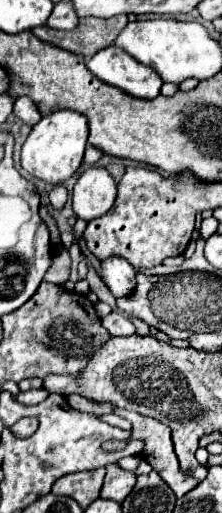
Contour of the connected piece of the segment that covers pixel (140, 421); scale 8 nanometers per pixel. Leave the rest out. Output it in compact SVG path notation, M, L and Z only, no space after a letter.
M115 409L119 417L125 417L133 425L133 437L143 439L143 455L145 461L161 475L161 479L173 489L177 497L183 497L189 493L193 487L197 487L195 477L187 477L179 469L179 461L173 451L173 441L171 441L171 429L163 425L157 419L139 415L135 411L127 409Z

